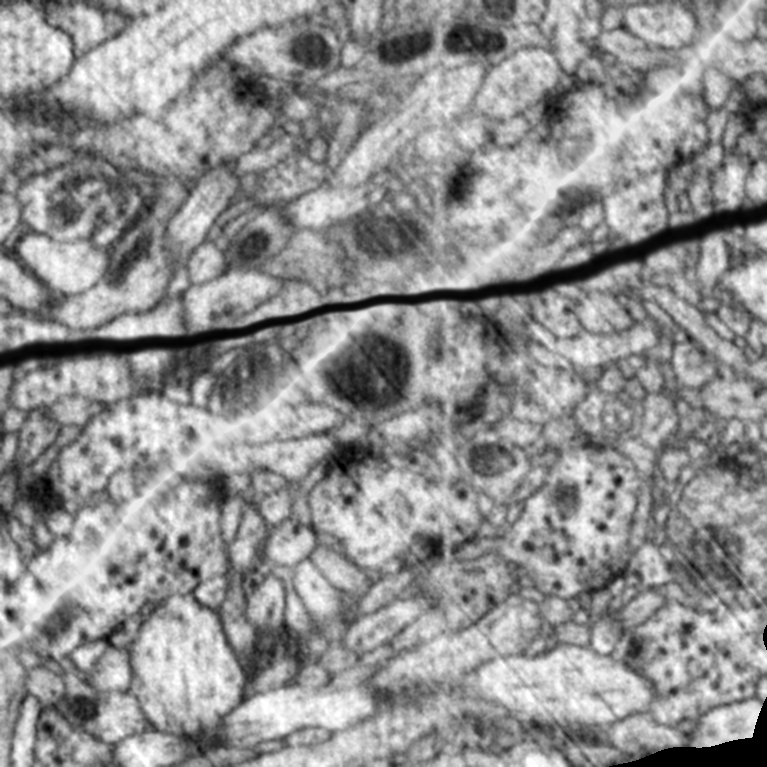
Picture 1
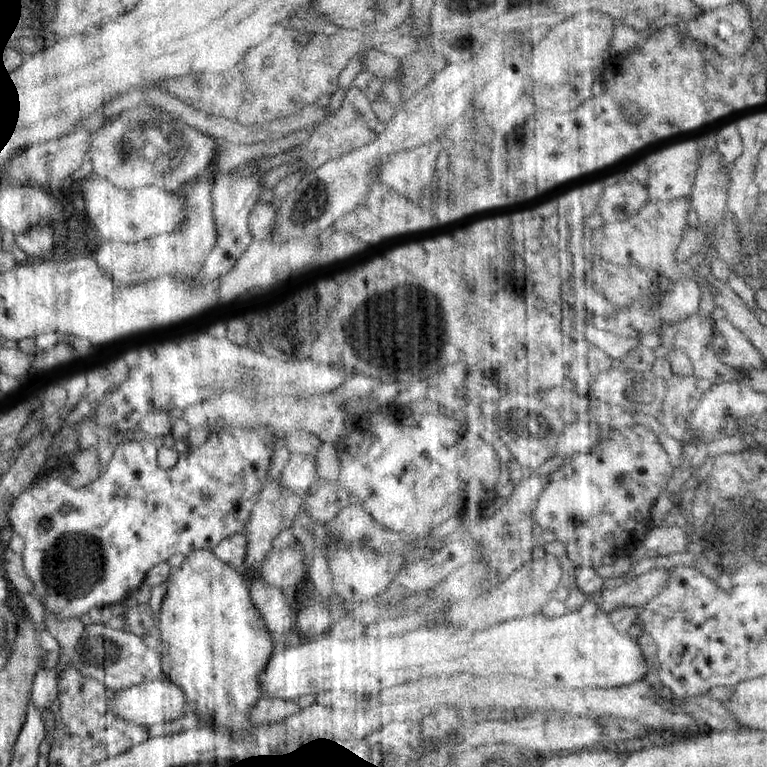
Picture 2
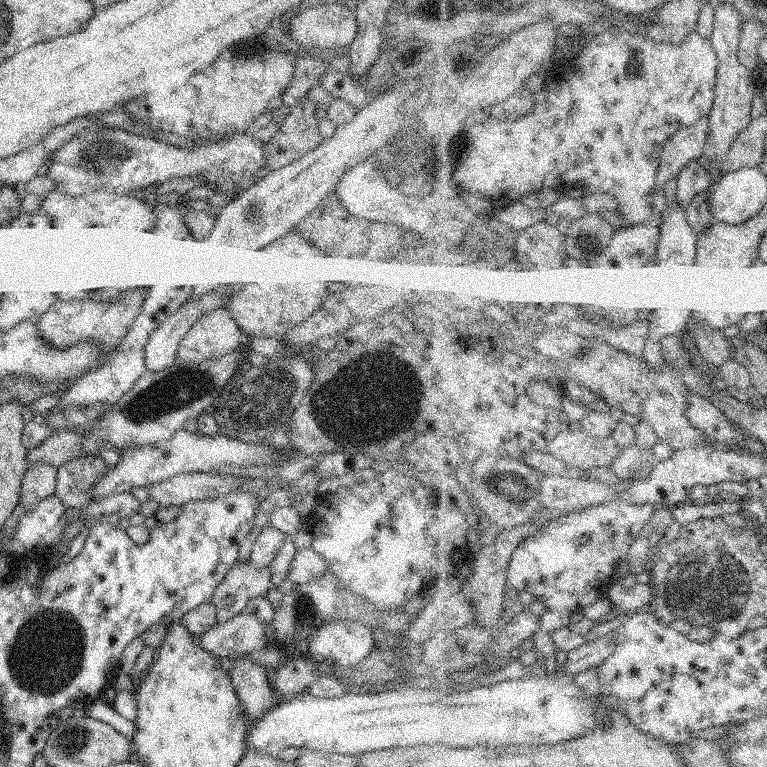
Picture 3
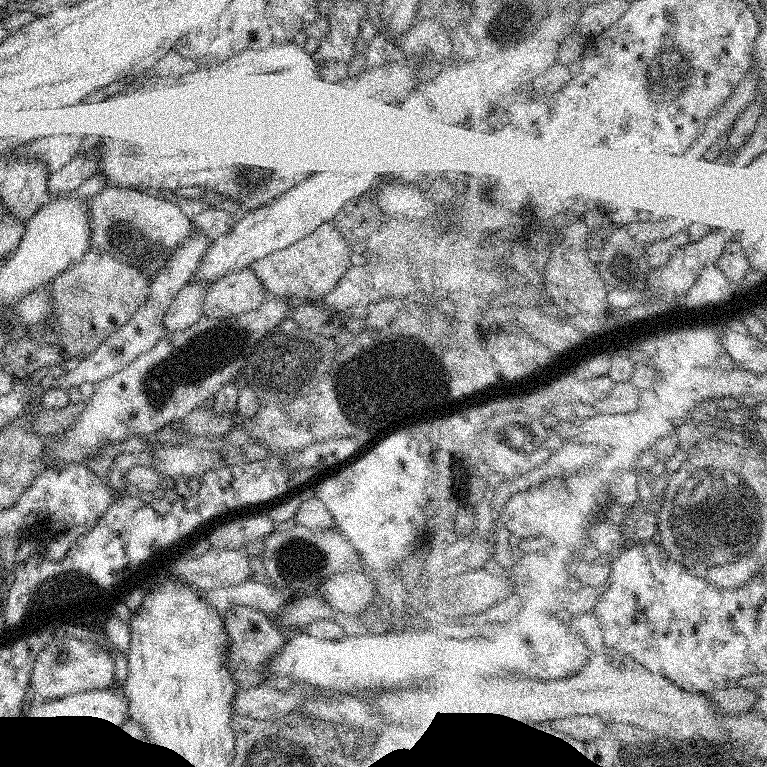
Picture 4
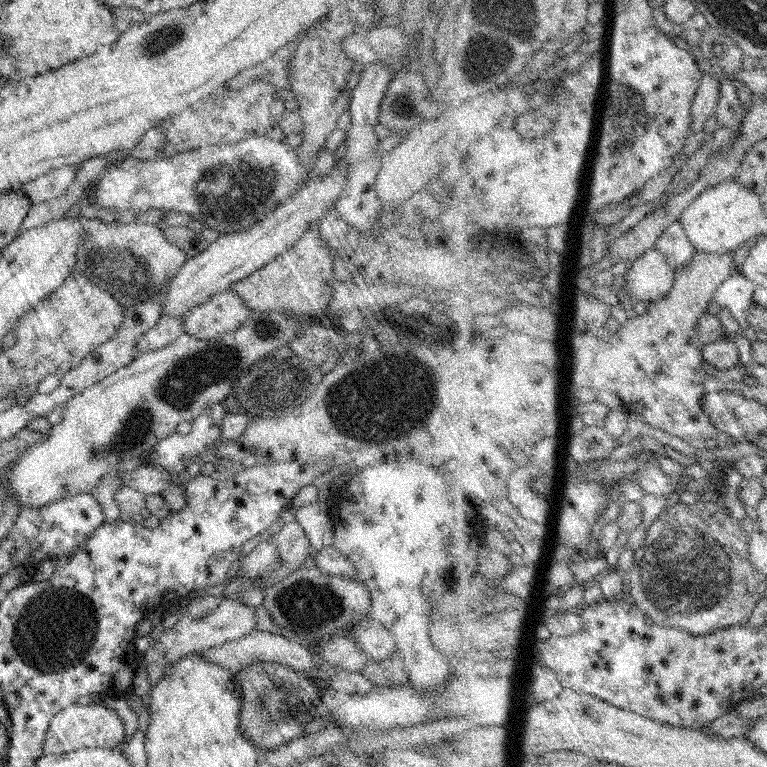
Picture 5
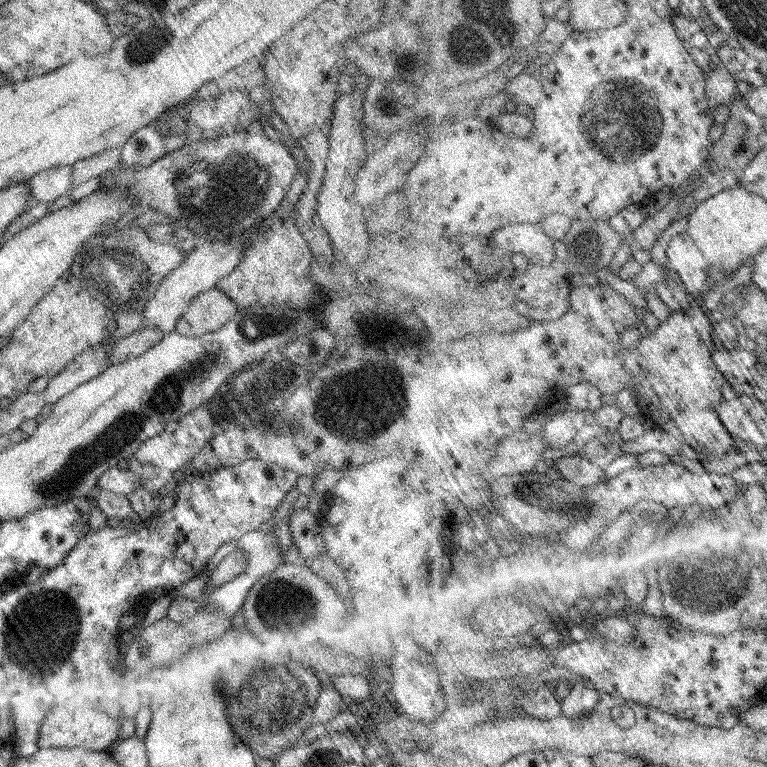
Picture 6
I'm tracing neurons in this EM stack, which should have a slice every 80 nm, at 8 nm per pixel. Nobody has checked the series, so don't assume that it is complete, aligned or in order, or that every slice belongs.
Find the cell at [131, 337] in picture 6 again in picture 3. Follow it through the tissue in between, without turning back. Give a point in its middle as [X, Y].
[161, 349]

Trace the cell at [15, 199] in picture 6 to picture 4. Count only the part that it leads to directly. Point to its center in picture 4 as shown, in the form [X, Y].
[22, 188]

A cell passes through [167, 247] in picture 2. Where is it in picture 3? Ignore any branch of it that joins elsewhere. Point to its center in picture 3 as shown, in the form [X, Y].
[67, 322]

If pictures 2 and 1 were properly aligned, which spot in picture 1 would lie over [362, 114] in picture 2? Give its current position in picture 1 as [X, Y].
[303, 160]

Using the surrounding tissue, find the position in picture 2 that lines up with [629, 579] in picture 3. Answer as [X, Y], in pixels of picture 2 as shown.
[660, 524]

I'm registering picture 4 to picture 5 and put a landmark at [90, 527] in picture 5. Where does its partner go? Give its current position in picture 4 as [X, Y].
[105, 508]

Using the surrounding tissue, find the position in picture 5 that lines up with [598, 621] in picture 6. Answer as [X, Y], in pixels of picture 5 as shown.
[564, 619]

